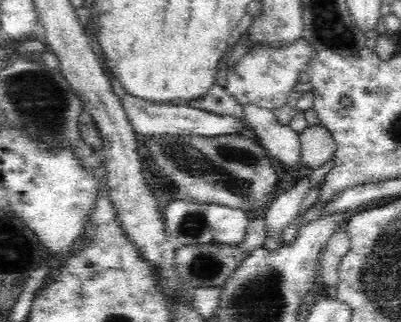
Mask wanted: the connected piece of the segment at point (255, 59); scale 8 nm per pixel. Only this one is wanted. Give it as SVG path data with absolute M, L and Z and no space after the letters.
M298 38L294 44L286 48L275 48L267 44L256 44L240 60L233 63L230 72L222 81L226 90L234 96L238 104L255 104L267 110L276 110L284 106L294 92L294 84L305 79L306 68L310 66L310 60L317 56L317 52L305 42L304 38Z

